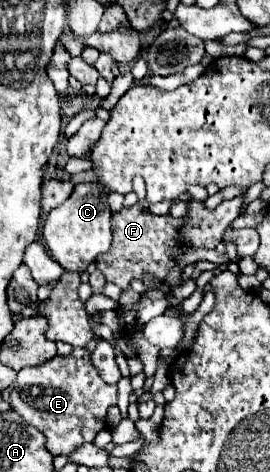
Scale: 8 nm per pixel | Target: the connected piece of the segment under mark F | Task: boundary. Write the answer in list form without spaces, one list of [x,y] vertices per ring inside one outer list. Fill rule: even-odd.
[[[142,205],[124,207],[120,213],[112,215],[112,247],[110,253],[104,253],[98,257],[96,267],[104,273],[106,281],[118,285],[120,289],[130,287],[130,281],[140,281],[146,273],[154,275],[156,279],[164,281],[166,273],[178,263],[180,267],[186,267],[188,263],[196,261],[220,261],[220,255],[216,251],[204,251],[204,249],[190,249],[190,247],[178,247],[178,227],[182,225],[182,219],[174,219],[170,215],[154,215]],[[170,253],[176,253],[176,261],[170,259]]]

